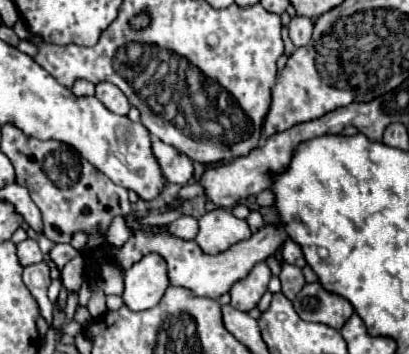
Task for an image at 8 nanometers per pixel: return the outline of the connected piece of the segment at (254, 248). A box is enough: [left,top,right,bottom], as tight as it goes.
[87,225,283,299]

